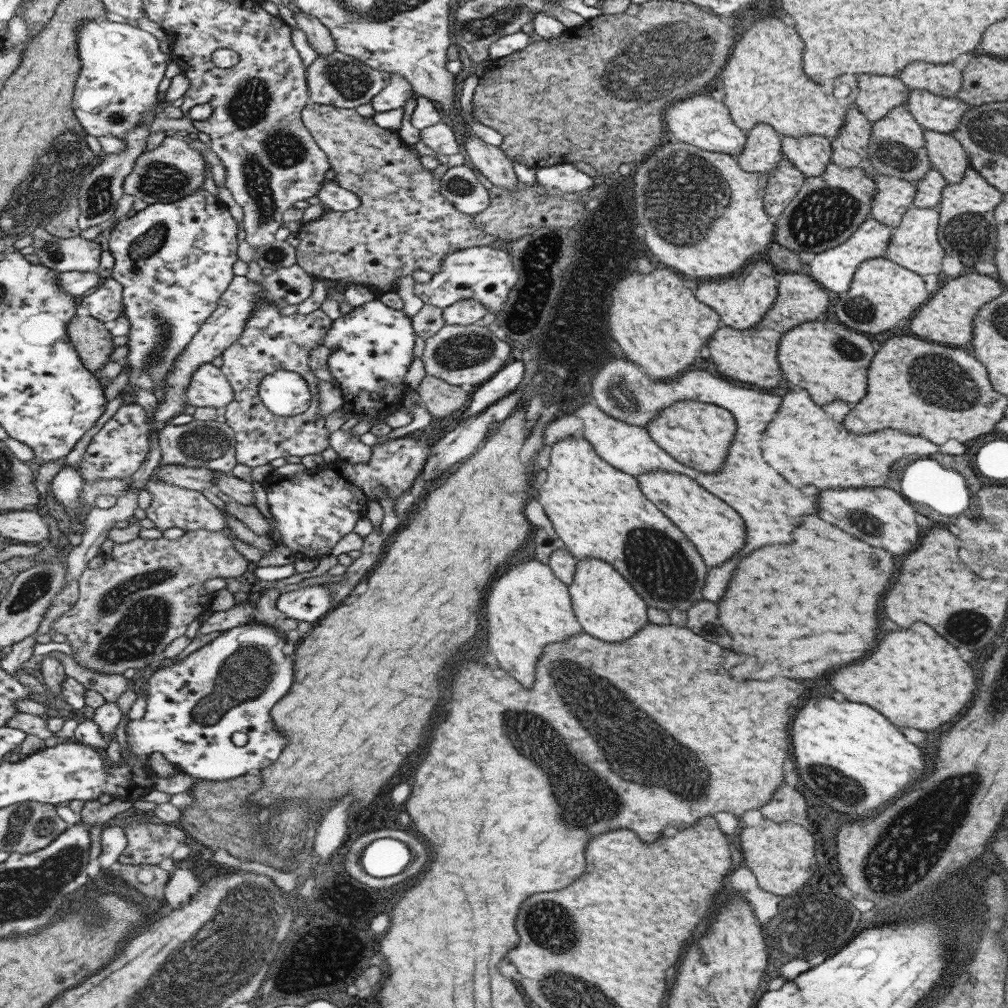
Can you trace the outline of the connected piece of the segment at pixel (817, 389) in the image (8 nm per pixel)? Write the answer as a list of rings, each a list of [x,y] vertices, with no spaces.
[[[813,320],[786,330],[777,343],[776,361],[782,376],[794,388],[807,391],[816,405],[841,399],[853,405],[867,391],[866,368],[876,344],[865,334],[848,329],[841,323]]]

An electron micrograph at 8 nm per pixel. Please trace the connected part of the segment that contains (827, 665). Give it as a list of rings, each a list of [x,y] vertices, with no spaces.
[[[816,514],[809,516],[801,516],[801,524],[793,530],[793,540],[789,544],[779,544],[779,546],[765,546],[759,550],[753,550],[753,554],[749,554],[747,558],[743,558],[737,568],[733,570],[733,576],[721,596],[721,600],[717,602],[717,620],[719,624],[727,630],[727,634],[731,636],[733,644],[727,648],[727,658],[729,658],[729,676],[735,680],[767,680],[773,676],[785,676],[785,674],[795,674],[795,678],[817,678],[823,672],[829,672],[833,668],[843,666],[845,662],[853,662],[863,658],[863,654],[867,652],[867,648],[871,648],[875,644],[875,634],[877,634],[877,604],[879,598],[885,594],[889,580],[893,578],[895,566],[893,566],[893,558],[879,548],[873,548],[841,530],[837,530],[835,526],[823,522]]]

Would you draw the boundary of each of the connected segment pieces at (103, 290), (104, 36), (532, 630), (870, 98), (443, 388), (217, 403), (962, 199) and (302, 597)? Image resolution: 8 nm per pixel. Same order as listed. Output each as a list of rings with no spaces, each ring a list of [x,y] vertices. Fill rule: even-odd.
[[[111,276],[95,292],[83,297],[81,306],[106,325],[115,322],[124,315],[123,286]]]
[[[93,19],[78,28],[77,36],[83,69],[74,93],[76,117],[88,134],[122,138],[142,123],[145,113],[159,106],[159,84],[165,78],[169,59],[177,59],[173,53],[161,52],[159,38],[137,25]]]
[[[527,560],[499,574],[485,596],[487,646],[499,666],[519,684],[531,686],[535,658],[543,646],[583,633],[571,608],[568,587],[541,561]]]
[[[858,74],[854,106],[869,122],[883,118],[891,107],[904,104],[909,89],[897,76]]]
[[[429,375],[421,378],[416,392],[421,405],[437,418],[445,418],[457,410],[463,410],[468,406],[467,398],[471,395],[461,390],[461,387],[449,386],[441,379]]]
[[[213,363],[203,364],[194,373],[187,401],[193,407],[227,407],[235,400],[235,389],[221,367]]]
[[[971,167],[965,169],[959,182],[947,183],[941,189],[941,198],[937,206],[937,238],[945,255],[957,256],[965,269],[975,262],[991,262],[995,246],[995,222],[989,210],[1001,200],[1001,194],[1002,192],[993,188]]]
[[[323,584],[312,585],[295,591],[281,592],[276,598],[277,610],[287,618],[314,625],[331,609],[331,593]]]

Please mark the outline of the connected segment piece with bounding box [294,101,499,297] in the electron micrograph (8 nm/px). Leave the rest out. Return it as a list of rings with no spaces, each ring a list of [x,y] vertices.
[[[311,101],[304,106],[303,112],[300,113],[300,118],[303,120],[304,126],[308,129],[309,134],[315,139],[317,146],[326,154],[330,169],[335,173],[333,181],[341,188],[356,194],[359,199],[359,204],[353,210],[337,212],[329,209],[328,211],[324,211],[317,220],[301,223],[300,228],[296,232],[300,240],[294,251],[296,264],[301,267],[301,270],[305,270],[305,272],[314,279],[327,279],[335,285],[339,284],[339,286],[345,288],[349,286],[363,286],[378,297],[381,293],[391,292],[393,286],[398,286],[397,279],[401,278],[401,276],[411,276],[415,270],[423,270],[433,276],[433,274],[439,270],[439,266],[441,266],[441,262],[443,262],[443,256],[451,254],[454,250],[461,250],[470,246],[487,246],[487,244],[491,244],[494,240],[499,239],[495,236],[489,236],[482,230],[475,228],[471,215],[459,212],[448,200],[443,198],[443,195],[440,194],[438,179],[432,177],[431,171],[421,167],[418,158],[414,157],[413,153],[409,153],[407,149],[408,145],[401,141],[397,133],[392,133],[389,129],[382,129],[369,117],[365,118],[360,116],[355,112],[355,109],[342,109],[336,106],[315,104]]]

